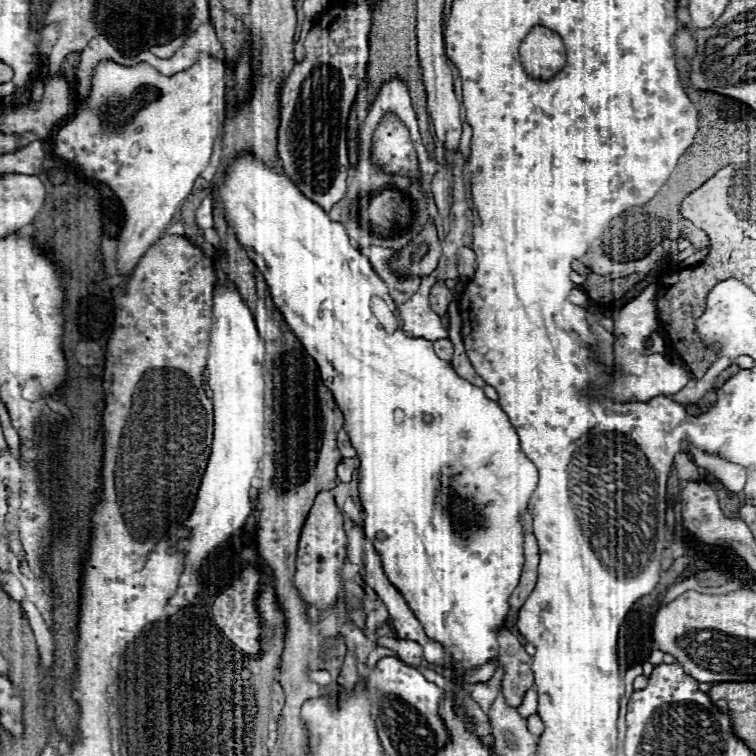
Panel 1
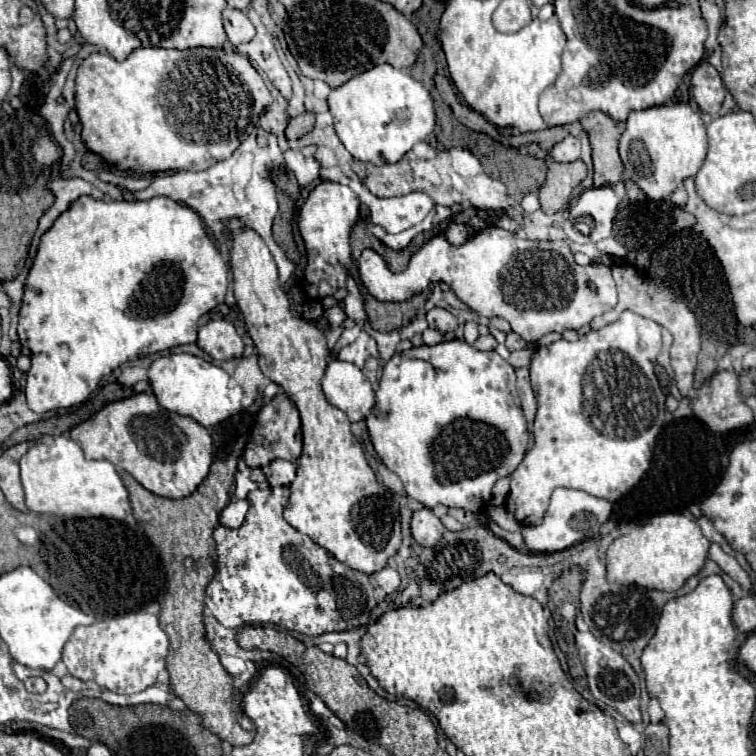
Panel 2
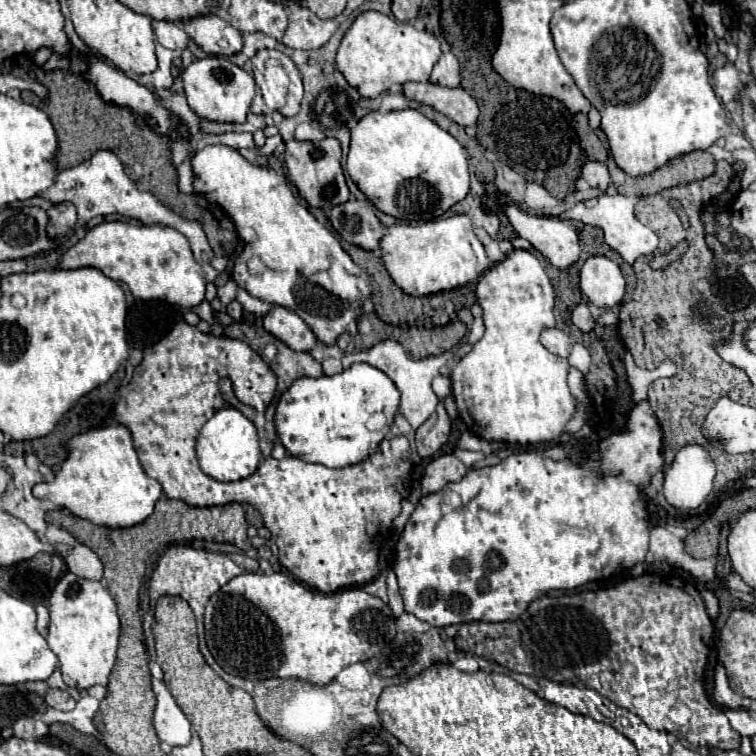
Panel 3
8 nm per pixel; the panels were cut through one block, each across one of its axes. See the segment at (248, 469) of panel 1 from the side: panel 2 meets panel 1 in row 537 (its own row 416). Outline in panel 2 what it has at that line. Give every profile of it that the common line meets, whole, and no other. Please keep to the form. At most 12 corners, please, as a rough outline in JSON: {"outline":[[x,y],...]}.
{"outline":[[158,358],[160,406],[214,428],[244,410],[242,386],[214,360]]}

